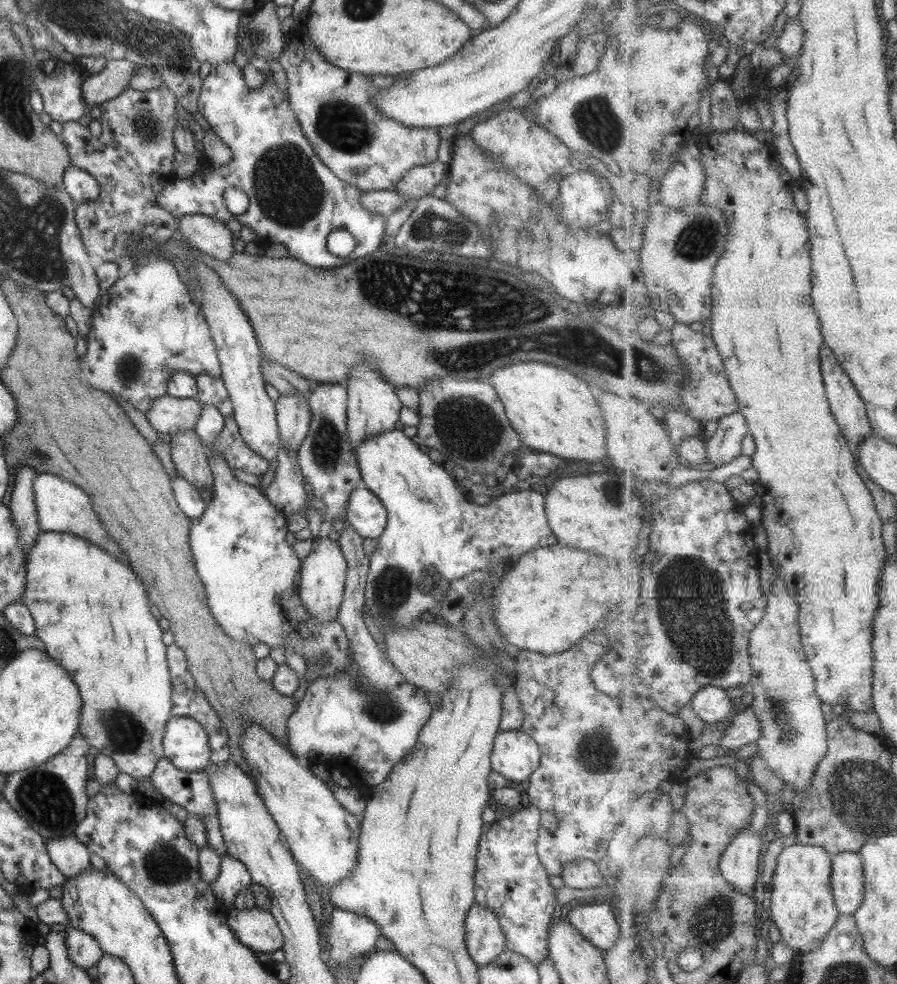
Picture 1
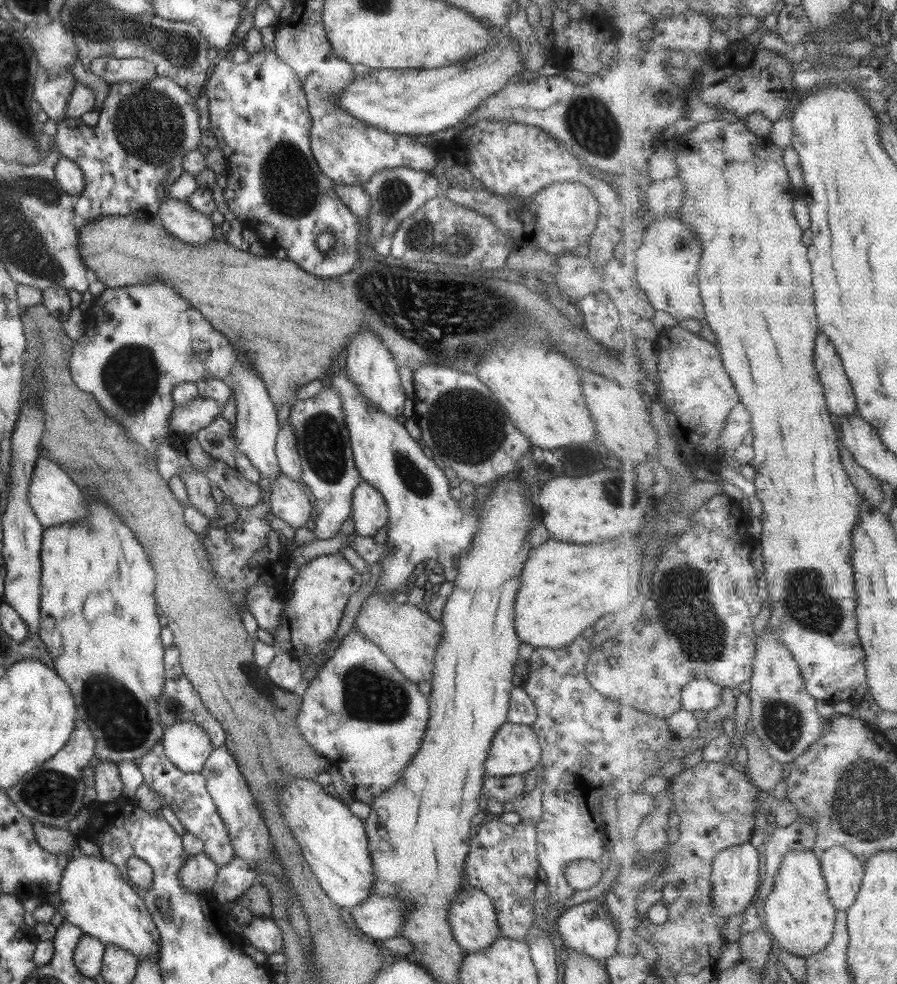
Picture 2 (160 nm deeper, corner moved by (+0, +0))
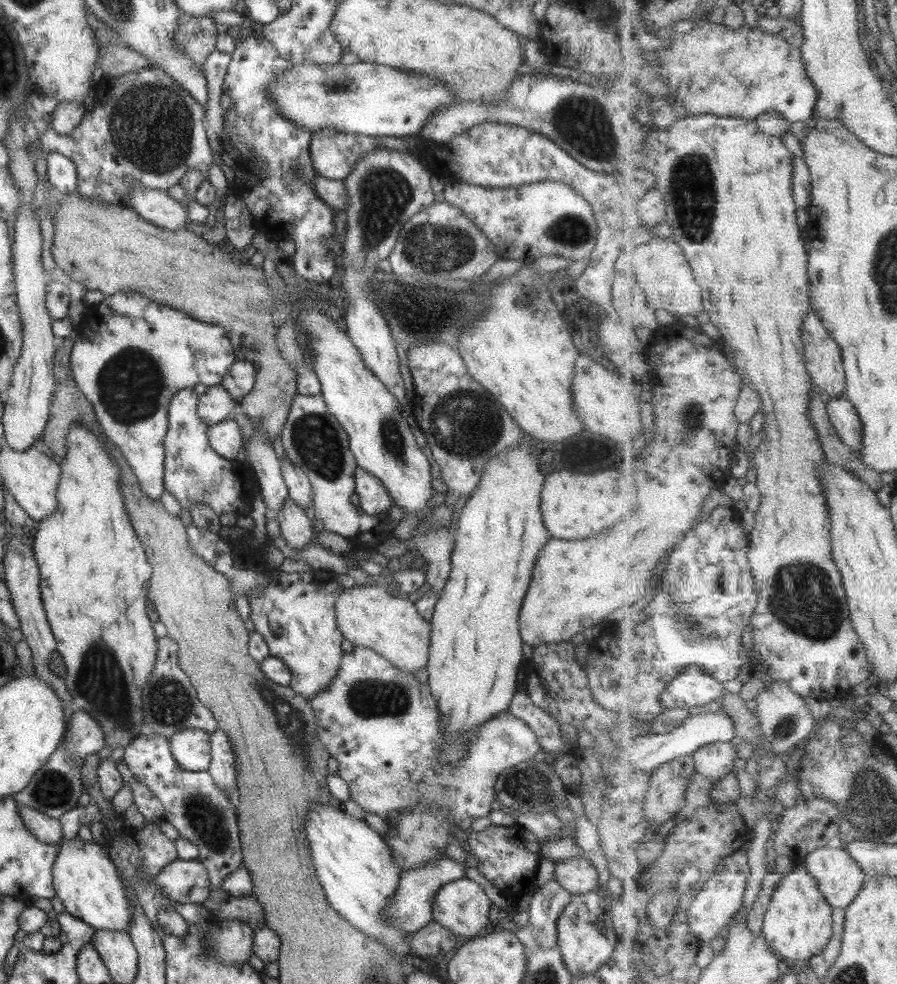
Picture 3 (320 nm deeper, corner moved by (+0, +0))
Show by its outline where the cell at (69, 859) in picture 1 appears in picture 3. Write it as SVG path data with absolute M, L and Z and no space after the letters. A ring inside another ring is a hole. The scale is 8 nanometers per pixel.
M19 805L19 817L25 828L39 841L45 844L57 845L61 840L59 821L39 814L37 810Z

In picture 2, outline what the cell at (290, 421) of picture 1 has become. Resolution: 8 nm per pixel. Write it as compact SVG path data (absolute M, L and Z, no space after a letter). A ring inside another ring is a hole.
M288 421L283 423L281 429L278 429L274 451L280 474L284 474L289 480L295 484L301 484L302 466L300 456L297 454L295 444L295 435L288 425Z

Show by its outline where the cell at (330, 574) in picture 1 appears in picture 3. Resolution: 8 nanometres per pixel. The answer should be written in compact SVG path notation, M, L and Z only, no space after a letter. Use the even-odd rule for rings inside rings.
M310 568L310 571L307 572L291 572L289 574L277 572L272 577L265 573L265 577L270 579L269 582L262 586L261 592L255 594L253 598L247 598L247 603L249 603L248 619L253 623L254 630L265 641L268 654L281 660L283 665L289 669L291 680L288 687L308 700L325 690L337 675L337 671L339 671L339 664L343 654L340 646L342 634L339 632L335 622L333 604L335 604L337 596L345 588L338 585L340 582L337 574L325 569L314 570Z

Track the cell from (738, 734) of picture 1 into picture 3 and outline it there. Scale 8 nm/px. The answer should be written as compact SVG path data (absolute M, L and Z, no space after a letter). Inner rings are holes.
M712 743L703 746L694 756L696 772L710 778L713 782L719 782L727 774L735 773L733 760L737 758L736 746L731 743Z

